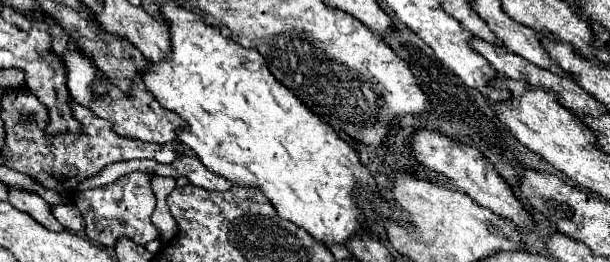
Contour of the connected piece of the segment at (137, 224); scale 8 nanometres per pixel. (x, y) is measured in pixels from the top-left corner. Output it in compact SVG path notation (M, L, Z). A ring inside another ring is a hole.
M130 172L112 184L82 190L76 194L76 206L86 222L86 236L102 246L114 246L120 236L132 238L136 244L146 244L158 240L158 230L150 222L150 214L156 206L156 196L152 192L152 172Z

